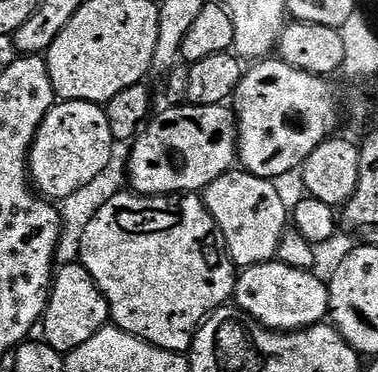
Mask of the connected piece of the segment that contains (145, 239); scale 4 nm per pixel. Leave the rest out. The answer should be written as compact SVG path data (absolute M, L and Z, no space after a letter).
M126 191L126 193L117 193L114 197L109 197L97 209L97 214L86 223L85 229L80 230L81 235L81 252L79 254L79 264L91 275L91 279L95 279L95 283L99 287L99 291L103 291L103 295L109 304L109 320L118 329L122 329L124 333L135 335L139 340L151 343L155 347L159 347L163 351L171 351L182 355L188 354L193 347L193 340L198 329L201 328L205 318L209 314L214 313L216 309L222 308L226 304L225 301L234 296L237 288L238 266L233 264L229 258L227 251L227 243L223 239L223 235L219 231L219 227L215 223L215 219L207 211L204 200L197 193L186 193L184 195L158 195L156 197L147 197L143 193L134 193Z

